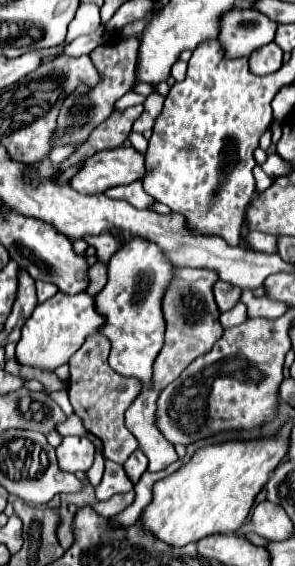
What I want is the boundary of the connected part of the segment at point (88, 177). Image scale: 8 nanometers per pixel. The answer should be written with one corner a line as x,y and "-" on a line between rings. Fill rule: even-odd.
118,146
96,152
70,178
70,186
80,194
100,194
110,186
140,180
144,176
144,154

